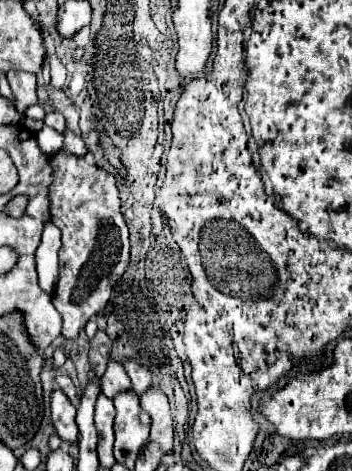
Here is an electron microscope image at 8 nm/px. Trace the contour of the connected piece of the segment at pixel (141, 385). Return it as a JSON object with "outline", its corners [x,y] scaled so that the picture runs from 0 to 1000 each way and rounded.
{"outline":[[[369,760],[352,764],[347,773],[352,773],[352,781],[358,781],[358,790],[364,790],[369,807],[375,807],[375,824],[386,828],[386,837],[403,837],[432,820],[438,807],[432,807],[432,794],[426,794],[426,786],[415,777],[398,777],[392,769],[375,769]]]}

